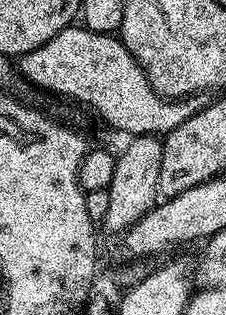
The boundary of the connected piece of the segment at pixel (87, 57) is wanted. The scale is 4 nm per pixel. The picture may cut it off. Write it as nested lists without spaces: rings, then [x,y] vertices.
[[[82,26],[62,28],[49,42],[37,46],[37,50],[18,57],[17,68],[35,88],[64,96],[75,104],[92,108],[105,123],[128,137],[157,136],[177,130],[185,118],[193,118],[209,100],[196,94],[182,98],[162,96],[153,90],[149,78],[118,35],[110,32],[94,32]]]

